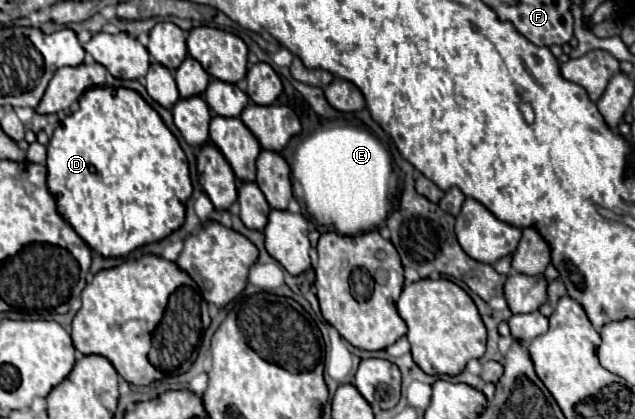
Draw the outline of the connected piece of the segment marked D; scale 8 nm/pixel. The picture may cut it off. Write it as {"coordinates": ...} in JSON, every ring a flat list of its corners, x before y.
{"coordinates":[[106,87,106,89,98,89,94,93,90,93,90,89,86,89,82,93,82,97,78,99,78,109,72,115,66,115,62,119,62,123,56,127,56,131,50,137,48,143,48,187,50,193,56,193,58,199,58,211,64,215,64,219,74,227,74,231,100,255,104,257,124,257,130,251,134,251,140,245,152,243,152,241,160,241,164,237,168,237,172,231,176,231,182,223,184,223,184,211,186,211,186,199,192,193,192,183,190,183,190,173,188,173,188,161,186,155,178,143,178,139,172,135,172,131,164,125,162,117,156,113,156,109,152,105,148,105,140,93,126,89,126,87]]}

